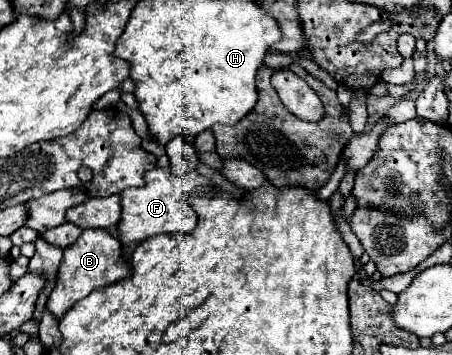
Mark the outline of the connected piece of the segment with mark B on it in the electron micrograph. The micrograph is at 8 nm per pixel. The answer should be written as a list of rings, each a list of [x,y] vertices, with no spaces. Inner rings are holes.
[[[85,229],[81,233],[79,241],[63,251],[63,261],[61,261],[59,275],[57,275],[57,287],[53,289],[53,293],[47,301],[47,307],[57,319],[63,319],[63,315],[67,313],[67,309],[71,309],[75,305],[75,301],[87,297],[91,291],[99,289],[99,287],[117,283],[119,279],[127,277],[129,273],[131,273],[131,267],[127,267],[127,261],[123,259],[121,243],[115,237],[111,237],[107,231]]]

